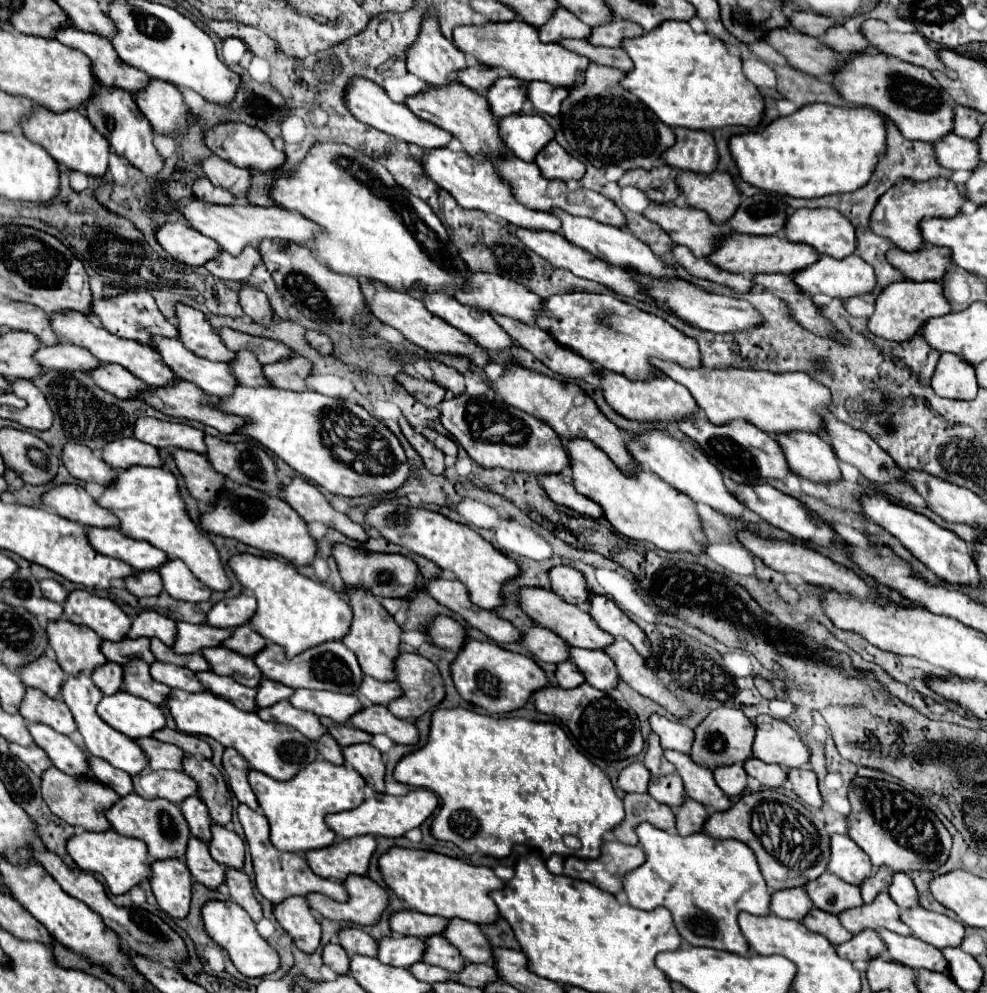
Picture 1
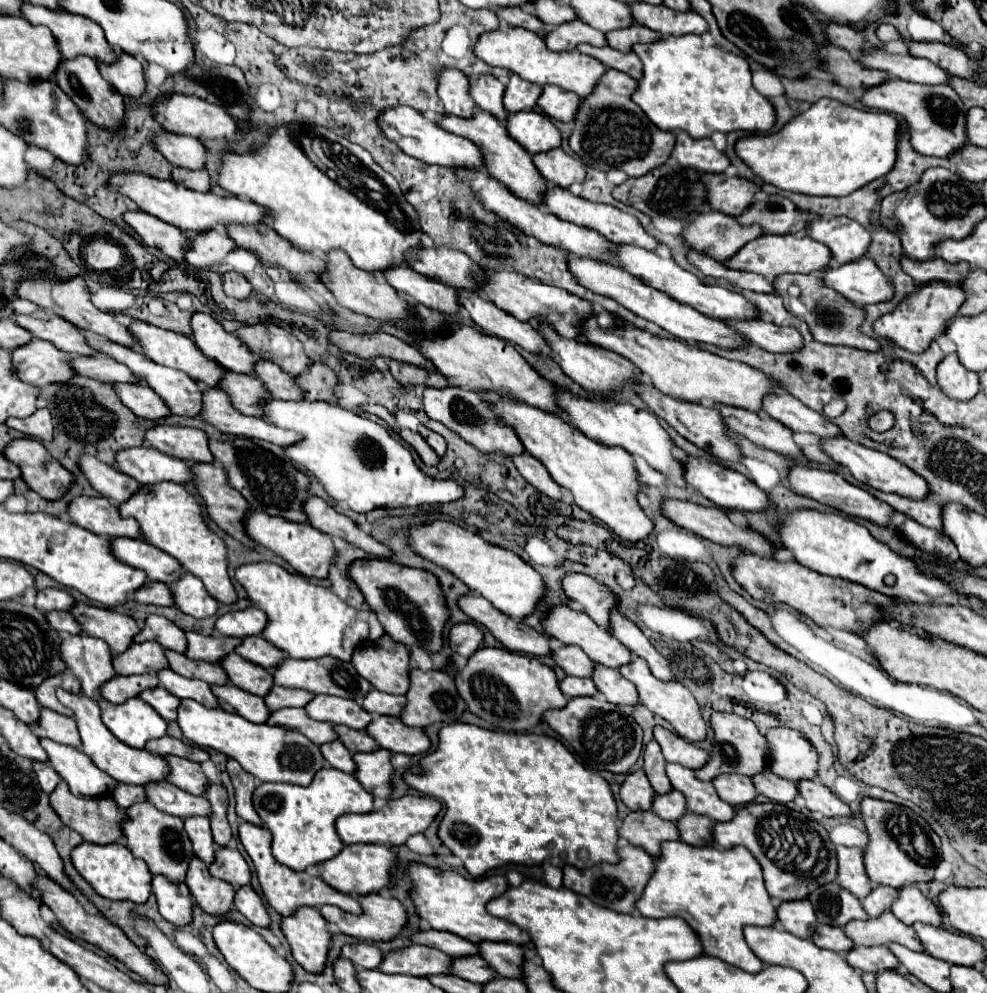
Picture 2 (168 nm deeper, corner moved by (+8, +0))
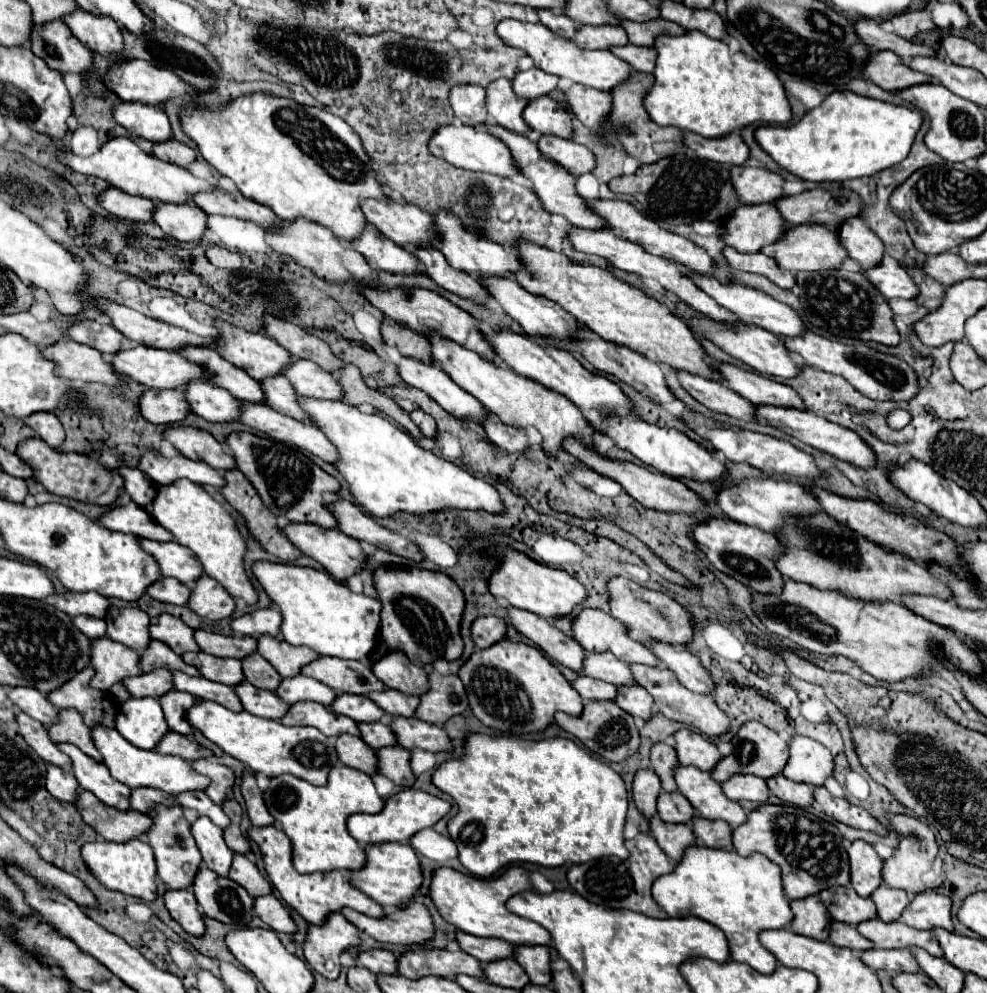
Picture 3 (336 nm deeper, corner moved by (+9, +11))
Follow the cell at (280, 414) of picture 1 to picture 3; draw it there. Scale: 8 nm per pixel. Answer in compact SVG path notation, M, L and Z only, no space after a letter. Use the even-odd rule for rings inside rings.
M301 398L301 408L313 416L321 432L335 444L341 454L335 468L345 476L357 502L373 516L389 518L399 512L421 516L451 508L483 510L489 514L505 512L493 484L421 448L405 430L391 424L387 418L363 414L355 406L335 400Z

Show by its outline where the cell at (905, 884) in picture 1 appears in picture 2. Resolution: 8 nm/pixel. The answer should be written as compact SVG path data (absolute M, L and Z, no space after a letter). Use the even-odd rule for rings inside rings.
M916 885L900 887L898 897L892 903L892 913L906 925L912 925L916 921L928 923L928 925L940 925L940 911L938 907L926 899Z

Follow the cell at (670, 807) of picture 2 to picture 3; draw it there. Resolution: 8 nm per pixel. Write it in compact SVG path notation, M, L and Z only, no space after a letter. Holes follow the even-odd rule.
M661 792L657 800L657 816L663 818L663 822L689 824L695 816L695 810L681 792Z

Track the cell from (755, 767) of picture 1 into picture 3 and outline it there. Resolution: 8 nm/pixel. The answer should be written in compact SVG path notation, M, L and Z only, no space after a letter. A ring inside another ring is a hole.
M773 776L771 780L767 780L767 786L771 790L773 796L777 796L783 802L789 802L797 808L809 808L813 806L815 798L813 798L813 786L811 784L799 784L799 782L791 782L785 776Z

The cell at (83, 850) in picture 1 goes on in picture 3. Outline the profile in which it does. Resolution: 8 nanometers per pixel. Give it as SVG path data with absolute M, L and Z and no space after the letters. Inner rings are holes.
M129 840L125 844L115 844L115 842L89 842L81 848L83 860L87 862L87 866L91 868L91 872L95 874L95 878L99 878L99 882L103 886L107 886L109 890L117 890L123 892L127 896L139 898L143 902L151 902L157 898L157 884L155 884L155 876L157 876L157 866L155 866L155 856L153 850L147 842L141 840Z

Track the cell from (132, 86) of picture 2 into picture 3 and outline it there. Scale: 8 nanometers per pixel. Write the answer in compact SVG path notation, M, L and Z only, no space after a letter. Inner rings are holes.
M79 8L79 12L71 12L63 22L83 44L87 44L87 48L99 54L121 54L121 30L109 16L91 16Z

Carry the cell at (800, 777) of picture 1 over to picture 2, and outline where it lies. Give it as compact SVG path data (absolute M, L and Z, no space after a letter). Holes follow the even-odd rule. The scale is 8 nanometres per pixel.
M802 779L802 783L796 783L800 795L806 799L806 807L810 811L820 811L824 817L846 817L852 815L850 807L842 803L828 787L822 783Z

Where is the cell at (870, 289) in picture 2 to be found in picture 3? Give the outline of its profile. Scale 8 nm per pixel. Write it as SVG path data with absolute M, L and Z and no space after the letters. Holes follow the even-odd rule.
M887 254L877 268L867 270L863 274L873 282L873 286L885 298L915 300L919 296L919 286L911 280L911 276L905 272L905 268L895 258L887 256Z

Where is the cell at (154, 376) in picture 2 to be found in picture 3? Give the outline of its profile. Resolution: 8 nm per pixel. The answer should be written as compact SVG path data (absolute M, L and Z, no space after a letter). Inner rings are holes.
M193 380L185 388L191 412L205 418L207 422L235 422L239 420L239 400L233 398L225 388Z

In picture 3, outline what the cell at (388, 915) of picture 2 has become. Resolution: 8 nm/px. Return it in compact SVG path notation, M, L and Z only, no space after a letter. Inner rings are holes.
M411 902L407 908L397 910L383 920L375 920L369 916L363 916L355 910L343 910L341 912L349 922L353 922L361 932L373 936L381 944L427 944L435 936L433 918L429 910L421 902Z

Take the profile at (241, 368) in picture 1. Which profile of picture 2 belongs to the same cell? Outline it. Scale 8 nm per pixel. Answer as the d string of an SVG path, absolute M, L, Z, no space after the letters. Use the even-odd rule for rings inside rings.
M256 359L256 371L252 371L252 375L260 379L266 391L276 399L300 399L302 397L298 385L294 383L294 377L284 373L278 365L266 359Z

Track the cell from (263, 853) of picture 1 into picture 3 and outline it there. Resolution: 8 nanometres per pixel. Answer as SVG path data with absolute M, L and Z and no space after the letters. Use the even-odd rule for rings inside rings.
M267 826L267 828L251 828L249 830L251 840L255 840L259 844L259 850L263 854L263 862L265 862L265 870L267 876L271 880L271 884L281 892L283 900L295 908L309 924L315 926L323 926L323 922L327 920L327 916L331 912L339 912L341 908L351 908L357 910L365 916L371 918L381 918L385 914L383 906L371 900L367 894L359 892L349 878L349 872L313 872L313 874L299 874L295 872L295 868L291 868L291 840L287 840L287 836L283 836L283 832L275 826Z

